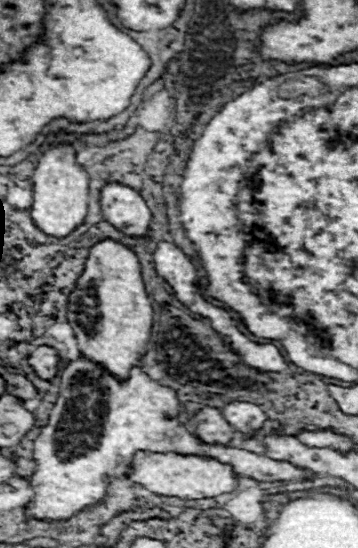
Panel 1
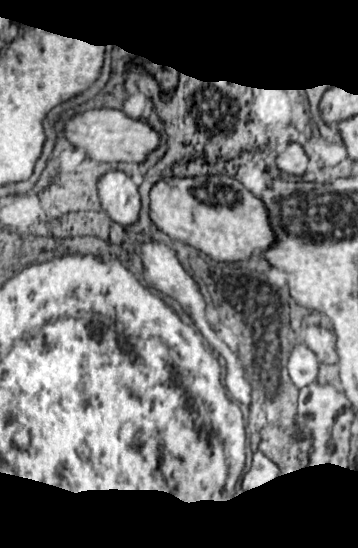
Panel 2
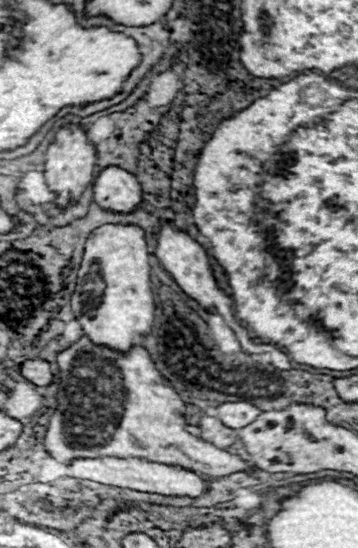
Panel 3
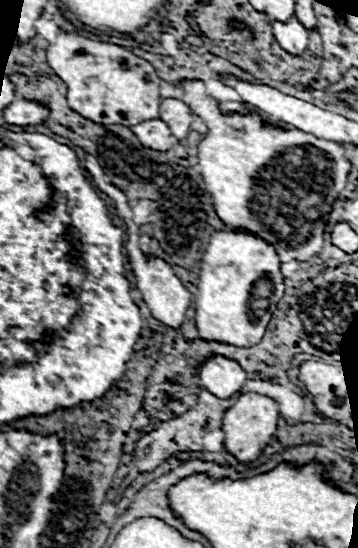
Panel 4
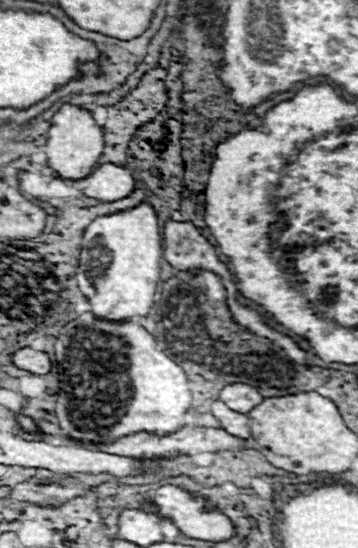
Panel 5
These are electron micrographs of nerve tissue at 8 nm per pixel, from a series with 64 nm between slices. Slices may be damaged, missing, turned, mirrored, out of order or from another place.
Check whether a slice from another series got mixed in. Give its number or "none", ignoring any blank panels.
none

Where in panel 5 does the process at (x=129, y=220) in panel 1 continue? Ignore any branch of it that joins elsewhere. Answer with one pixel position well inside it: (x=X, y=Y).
(x=110, y=183)

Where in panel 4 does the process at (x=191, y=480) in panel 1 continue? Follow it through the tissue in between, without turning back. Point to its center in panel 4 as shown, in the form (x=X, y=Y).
(x=305, y=116)

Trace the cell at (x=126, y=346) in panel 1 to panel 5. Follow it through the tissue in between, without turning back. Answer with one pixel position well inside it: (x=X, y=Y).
(x=121, y=269)

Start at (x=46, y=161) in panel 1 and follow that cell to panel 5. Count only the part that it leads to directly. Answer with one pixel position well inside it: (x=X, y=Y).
(x=75, y=142)

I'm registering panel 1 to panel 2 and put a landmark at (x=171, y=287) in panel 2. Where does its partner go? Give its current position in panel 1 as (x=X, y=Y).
(x=196, y=273)

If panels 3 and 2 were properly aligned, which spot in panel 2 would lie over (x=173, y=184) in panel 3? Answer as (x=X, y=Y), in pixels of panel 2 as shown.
(x=96, y=245)

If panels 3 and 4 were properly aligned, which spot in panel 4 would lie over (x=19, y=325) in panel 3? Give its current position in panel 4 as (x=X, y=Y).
(x=343, y=287)

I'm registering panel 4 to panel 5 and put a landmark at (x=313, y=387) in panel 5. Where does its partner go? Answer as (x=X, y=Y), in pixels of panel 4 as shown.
(x=81, y=128)

